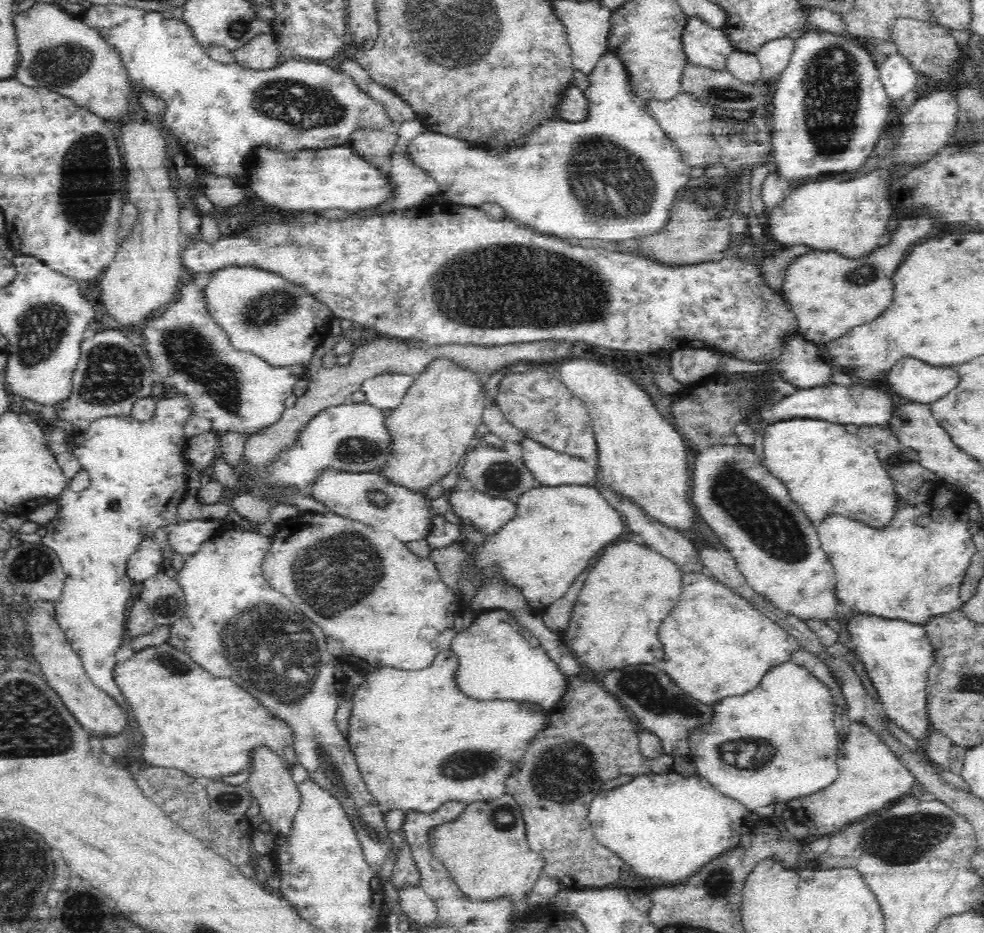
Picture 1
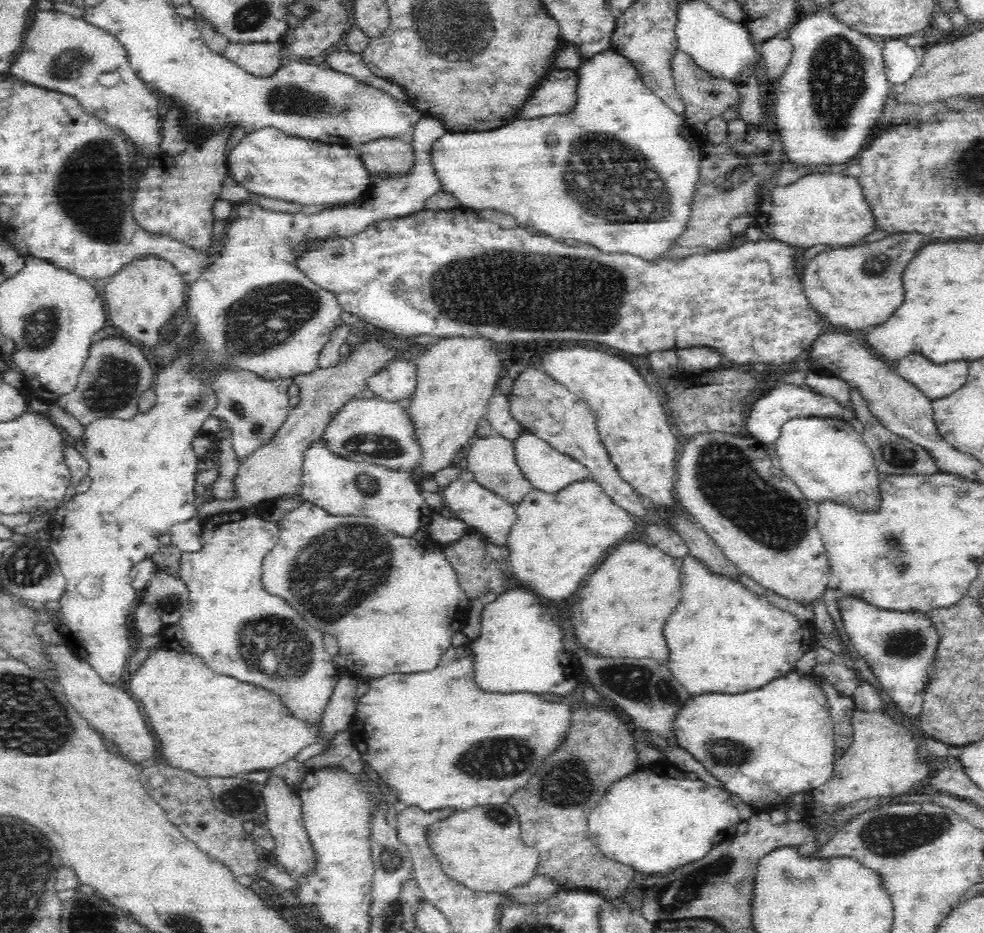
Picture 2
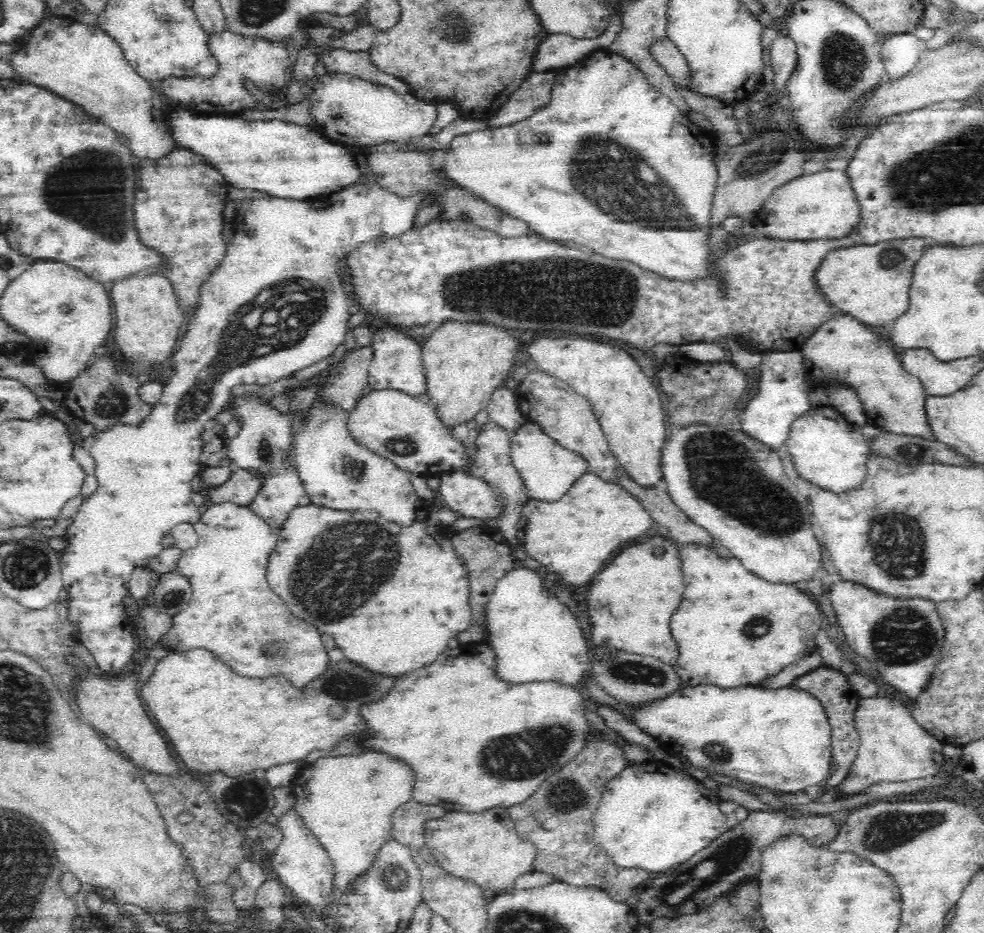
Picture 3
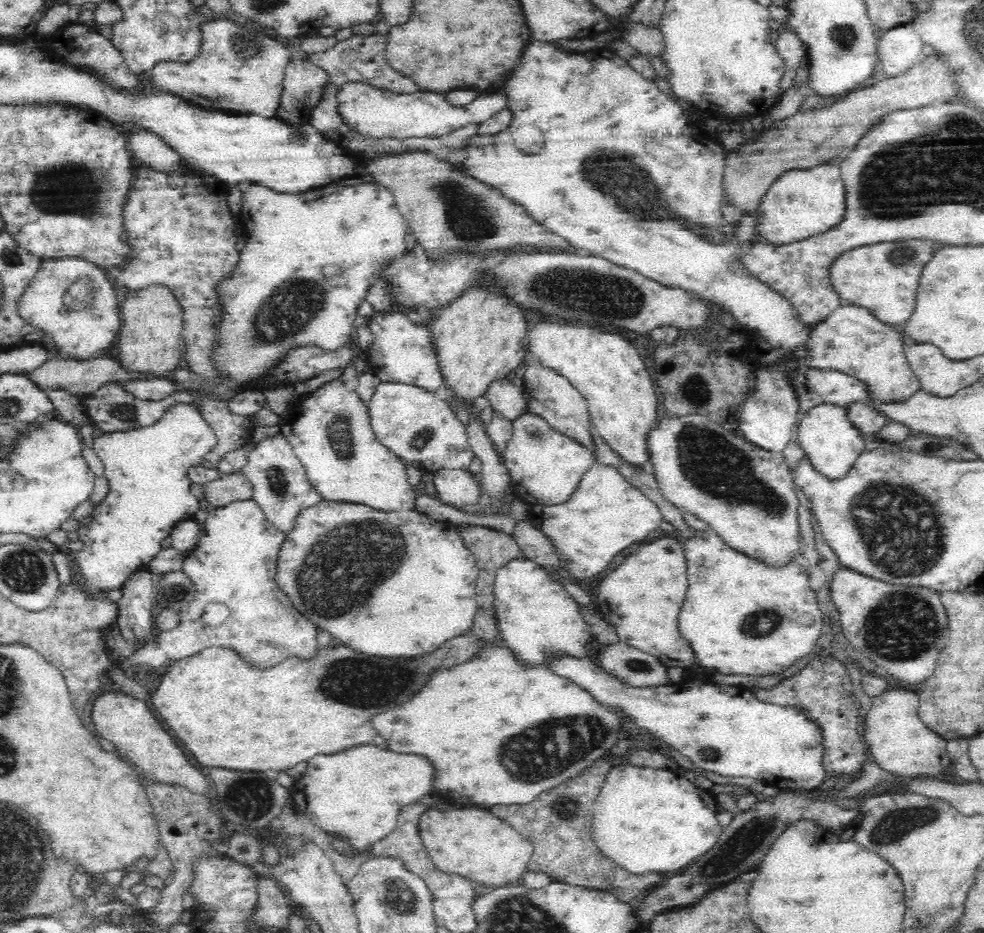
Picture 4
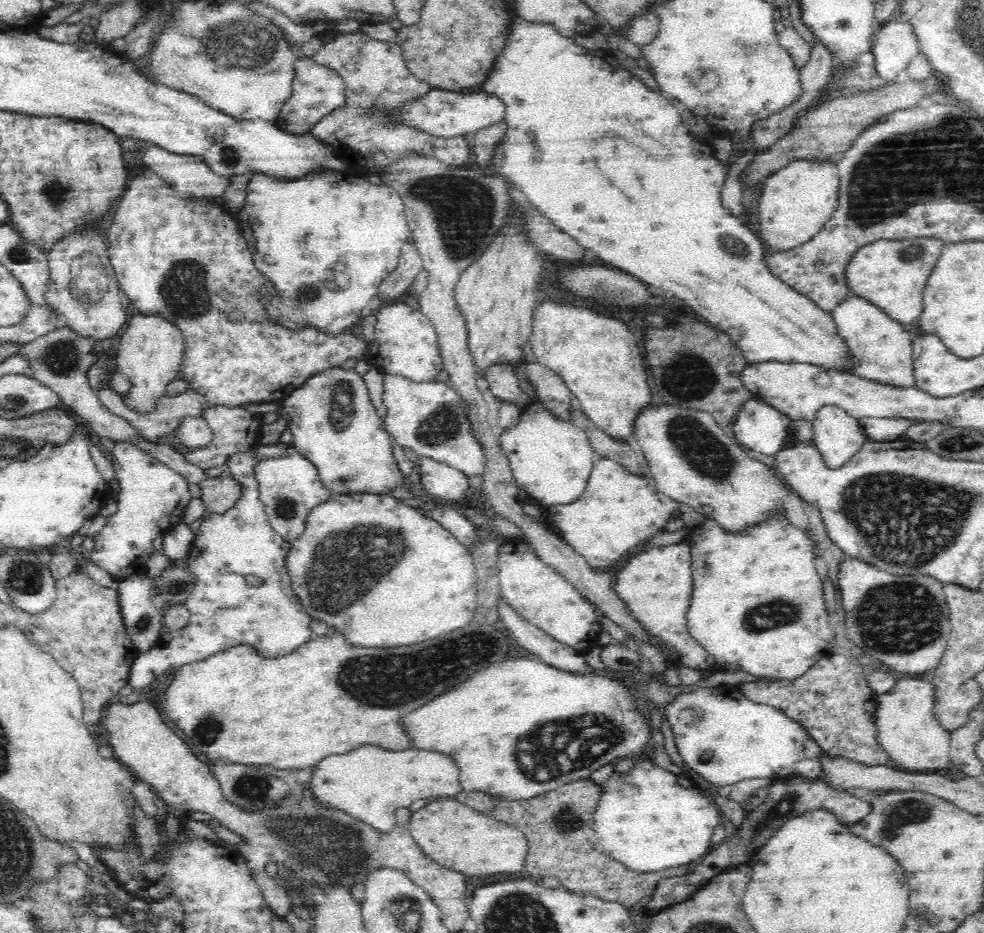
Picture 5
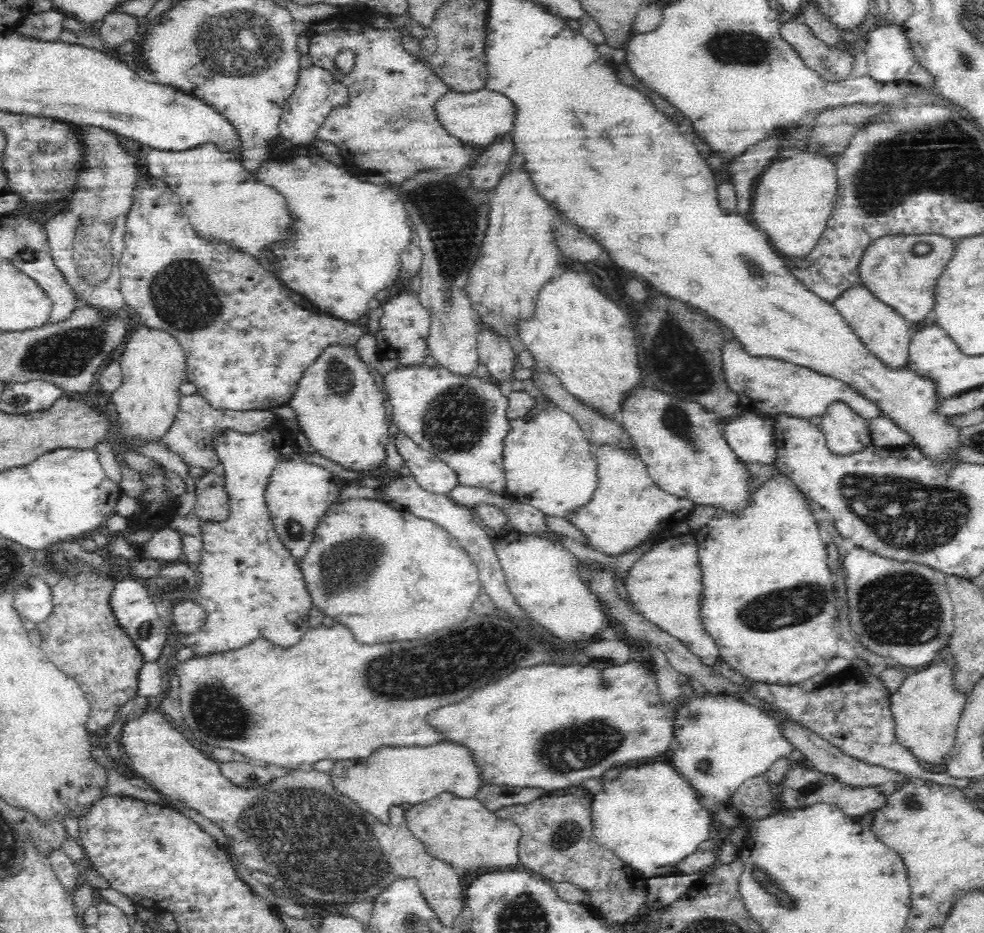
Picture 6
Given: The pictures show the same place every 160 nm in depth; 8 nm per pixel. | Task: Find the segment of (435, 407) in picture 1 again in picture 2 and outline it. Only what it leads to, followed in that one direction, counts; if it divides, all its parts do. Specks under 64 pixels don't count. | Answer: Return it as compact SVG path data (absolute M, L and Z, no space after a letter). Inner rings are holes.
M440 338L435 344L421 347L415 362L416 389L411 396L410 408L406 408L407 417L413 426L416 442L421 450L417 465L408 471L411 476L434 475L438 470L450 468L454 464L454 454L460 454L460 450L470 442L478 422L485 418L490 398L496 394L496 384L504 372L499 355L500 351L494 348L493 342L484 338Z

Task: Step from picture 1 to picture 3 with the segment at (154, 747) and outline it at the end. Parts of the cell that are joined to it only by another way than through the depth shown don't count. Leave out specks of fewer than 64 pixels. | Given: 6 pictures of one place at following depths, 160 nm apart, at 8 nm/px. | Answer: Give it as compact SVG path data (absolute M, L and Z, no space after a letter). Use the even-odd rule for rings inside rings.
M193 649L164 656L156 664L154 674L142 684L139 695L182 760L180 765L184 770L196 769L207 775L221 771L237 778L262 769L266 771L276 764L299 761L315 750L333 750L342 740L358 734L356 730L364 730L358 708L366 702L382 698L390 690L392 682L394 678L374 676L344 658L342 664L330 664L328 674L312 682L308 690L298 692L290 686L290 682L284 682L284 678L278 676L264 678L264 682L260 678L236 676L225 664L216 662L208 650Z

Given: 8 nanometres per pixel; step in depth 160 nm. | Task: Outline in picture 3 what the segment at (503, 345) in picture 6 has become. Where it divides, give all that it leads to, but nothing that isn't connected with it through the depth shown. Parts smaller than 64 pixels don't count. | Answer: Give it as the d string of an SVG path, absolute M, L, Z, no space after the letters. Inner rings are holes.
M504 386L496 389L486 404L488 420L513 434L528 421L520 412L517 403L516 391L508 390Z

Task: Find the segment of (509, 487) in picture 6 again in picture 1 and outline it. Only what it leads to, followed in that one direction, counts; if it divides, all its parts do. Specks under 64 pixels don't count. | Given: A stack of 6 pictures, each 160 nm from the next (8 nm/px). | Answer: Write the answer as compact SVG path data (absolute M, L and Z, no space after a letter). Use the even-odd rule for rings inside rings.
M525 437L521 442L523 461L541 485L591 485L598 482L596 467L583 458L559 453Z

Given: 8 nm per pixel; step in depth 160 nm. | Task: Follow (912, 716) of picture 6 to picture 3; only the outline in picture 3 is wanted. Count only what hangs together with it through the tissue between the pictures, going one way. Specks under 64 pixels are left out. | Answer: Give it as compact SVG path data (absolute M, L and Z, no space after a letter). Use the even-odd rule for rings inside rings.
M882 696L861 698L855 713L855 727L859 734L858 754L850 765L845 779L836 788L838 798L845 799L846 796L852 797L861 794L866 790L871 790L872 786L882 784L882 782L906 782L940 775L943 768L949 764L942 752L944 744L916 723L906 704L898 699Z

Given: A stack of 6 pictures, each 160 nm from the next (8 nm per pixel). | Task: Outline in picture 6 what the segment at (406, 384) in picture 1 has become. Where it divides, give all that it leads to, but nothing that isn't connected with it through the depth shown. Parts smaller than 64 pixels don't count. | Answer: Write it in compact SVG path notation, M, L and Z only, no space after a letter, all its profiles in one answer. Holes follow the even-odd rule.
M402 292L392 299L389 299L385 303L381 304L383 310L382 318L380 318L380 330L376 334L377 338L377 352L380 359L396 358L396 364L398 367L412 367L412 366L424 366L430 356L430 347L428 347L428 336L430 336L431 318L428 310L422 306L419 298L412 292Z

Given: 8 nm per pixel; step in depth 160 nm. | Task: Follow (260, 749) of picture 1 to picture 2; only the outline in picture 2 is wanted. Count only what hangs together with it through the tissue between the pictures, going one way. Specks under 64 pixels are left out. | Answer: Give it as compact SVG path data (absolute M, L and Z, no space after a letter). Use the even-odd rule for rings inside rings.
M270 773L268 780L263 784L261 797L266 805L264 826L275 838L275 850L270 856L275 858L279 864L284 865L296 877L308 874L308 870L313 870L315 860L303 825L303 806L300 795L294 787L288 786L285 777Z

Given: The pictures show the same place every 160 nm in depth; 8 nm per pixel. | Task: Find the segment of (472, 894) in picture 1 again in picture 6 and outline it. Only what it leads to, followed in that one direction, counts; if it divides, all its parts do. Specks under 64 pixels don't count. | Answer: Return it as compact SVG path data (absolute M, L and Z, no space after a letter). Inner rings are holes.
M450 793L439 794L432 800L412 805L412 808L406 812L406 822L412 836L422 841L430 856L447 862L452 868L461 872L474 868L496 870L496 868L520 866L519 846L522 838L520 826L497 817L494 812L484 808L481 802L474 800L474 797L460 798Z

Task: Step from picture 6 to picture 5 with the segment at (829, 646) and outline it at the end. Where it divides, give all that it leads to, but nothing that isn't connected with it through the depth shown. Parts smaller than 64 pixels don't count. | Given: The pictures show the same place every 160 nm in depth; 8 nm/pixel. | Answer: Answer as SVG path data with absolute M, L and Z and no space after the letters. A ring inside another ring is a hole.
M779 517L772 518L770 522L764 522L764 524L752 526L751 529L746 530L744 533L733 534L724 530L716 521L707 519L704 523L691 528L684 541L690 547L692 576L694 576L694 582L692 582L694 592L692 592L690 606L686 614L687 631L700 644L700 647L704 648L704 651L714 658L719 669L731 672L743 670L761 680L793 679L804 674L804 671L807 671L821 658L833 655L837 643L835 642L834 631L830 628L830 624L826 622L829 614L825 606L825 600L823 599L822 580L818 578L818 574L816 574L816 569L814 568L813 561L816 558L813 546L814 542L812 538L810 539L806 535L804 530L792 525L786 517Z

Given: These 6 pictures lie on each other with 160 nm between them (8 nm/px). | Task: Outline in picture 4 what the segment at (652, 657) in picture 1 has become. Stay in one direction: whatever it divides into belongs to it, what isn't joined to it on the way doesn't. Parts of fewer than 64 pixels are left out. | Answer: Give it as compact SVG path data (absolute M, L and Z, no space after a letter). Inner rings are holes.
M673 535L638 546L600 582L594 602L604 620L616 630L618 643L651 654L667 667L686 669L693 663L693 652L676 628L688 588L682 544L682 540Z

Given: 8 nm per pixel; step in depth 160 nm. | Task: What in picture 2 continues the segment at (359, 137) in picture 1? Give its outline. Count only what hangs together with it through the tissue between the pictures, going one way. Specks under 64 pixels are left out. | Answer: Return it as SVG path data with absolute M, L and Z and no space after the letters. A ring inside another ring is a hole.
M378 138L358 146L360 158L373 174L408 174L413 164L412 145L398 138ZM376 172L376 174L374 174Z

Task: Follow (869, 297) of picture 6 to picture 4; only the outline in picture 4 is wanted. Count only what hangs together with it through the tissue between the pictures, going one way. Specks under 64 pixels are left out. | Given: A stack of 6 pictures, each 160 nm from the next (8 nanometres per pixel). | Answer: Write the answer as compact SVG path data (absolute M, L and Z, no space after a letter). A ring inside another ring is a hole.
M842 304L822 322L815 325L807 336L802 363L818 370L838 370L860 381L867 390L867 395L873 404L888 405L894 402L906 402L912 394L922 389L920 379L913 374L905 357L904 348L907 342L904 337L893 329L892 325L884 324L866 309L852 304Z

